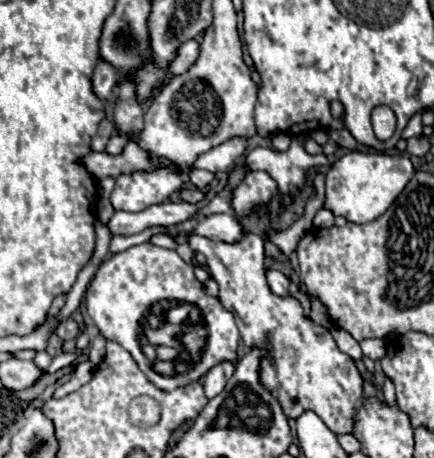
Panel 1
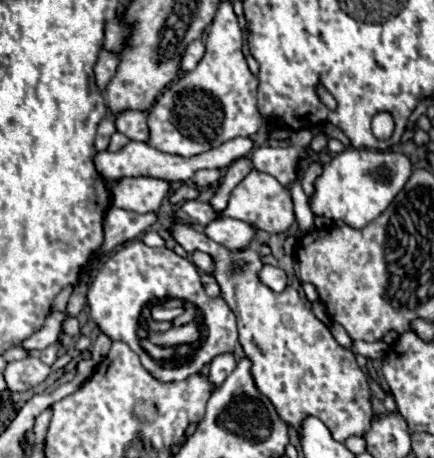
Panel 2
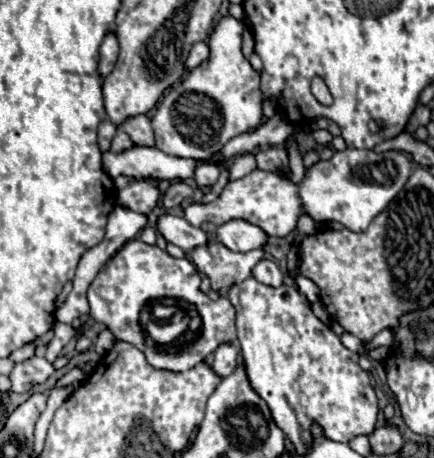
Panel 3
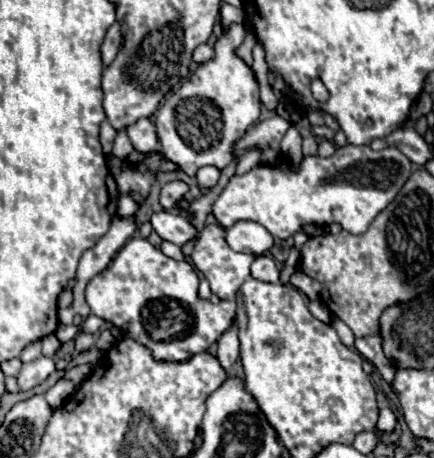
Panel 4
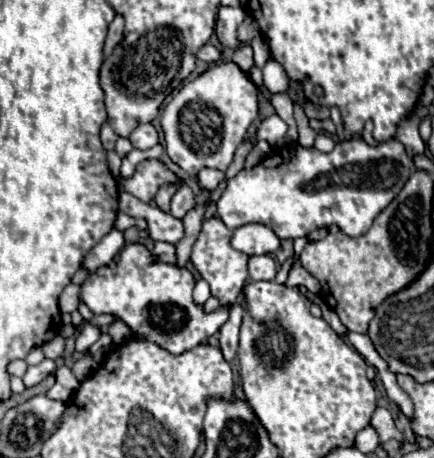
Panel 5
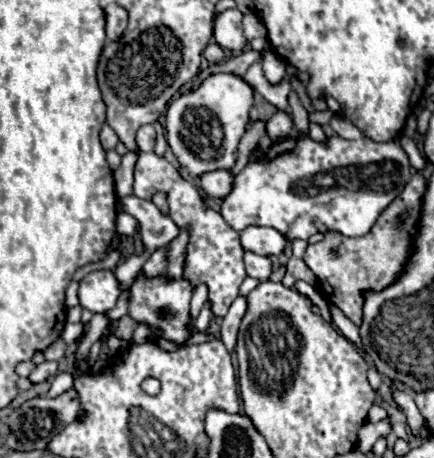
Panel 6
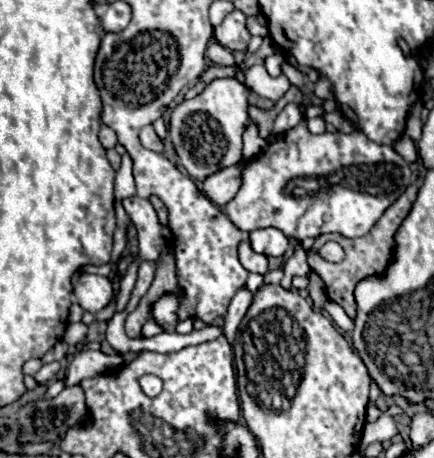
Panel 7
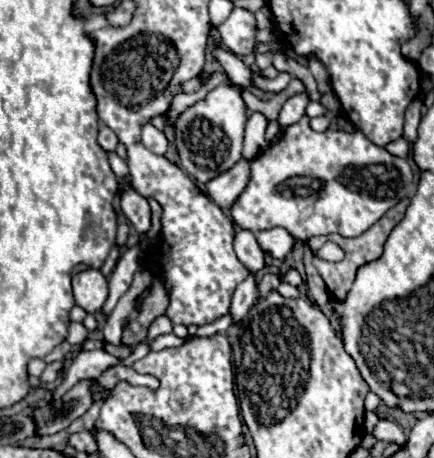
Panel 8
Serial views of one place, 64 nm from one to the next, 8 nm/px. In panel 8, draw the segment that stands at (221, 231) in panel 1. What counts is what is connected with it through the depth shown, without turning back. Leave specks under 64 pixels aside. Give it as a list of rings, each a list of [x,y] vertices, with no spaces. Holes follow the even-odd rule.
[[[270,228],[270,230],[258,232],[256,242],[260,244],[262,252],[270,254],[272,258],[284,260],[290,254],[290,250],[292,250],[296,240],[284,228]]]

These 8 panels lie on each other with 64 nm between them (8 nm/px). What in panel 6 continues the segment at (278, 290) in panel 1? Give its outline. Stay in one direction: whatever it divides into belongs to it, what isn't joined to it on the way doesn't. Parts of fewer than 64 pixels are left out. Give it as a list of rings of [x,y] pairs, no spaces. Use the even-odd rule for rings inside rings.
[[[246,252],[244,264],[246,264],[248,276],[252,276],[256,280],[268,280],[270,274],[272,274],[272,262],[270,262],[268,256],[258,256],[258,254]]]

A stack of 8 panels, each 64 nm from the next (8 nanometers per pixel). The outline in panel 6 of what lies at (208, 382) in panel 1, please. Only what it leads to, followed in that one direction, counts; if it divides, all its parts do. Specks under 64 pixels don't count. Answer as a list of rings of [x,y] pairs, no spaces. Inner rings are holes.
[[[238,296],[232,302],[228,314],[224,316],[222,330],[220,330],[220,340],[224,342],[228,352],[234,352],[234,348],[236,348],[236,336],[238,336],[238,328],[240,328],[240,322],[244,318],[244,312],[246,312],[246,298]]]

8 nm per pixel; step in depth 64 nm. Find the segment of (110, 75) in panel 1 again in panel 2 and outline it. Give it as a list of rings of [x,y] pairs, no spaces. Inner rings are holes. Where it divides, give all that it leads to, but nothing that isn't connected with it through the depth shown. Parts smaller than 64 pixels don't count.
[[[100,50],[100,56],[98,56],[98,62],[94,66],[94,76],[96,76],[96,84],[98,88],[104,92],[104,88],[108,86],[108,82],[112,80],[112,76],[116,74],[116,68],[118,68],[118,58],[116,54],[110,54],[106,50]]]

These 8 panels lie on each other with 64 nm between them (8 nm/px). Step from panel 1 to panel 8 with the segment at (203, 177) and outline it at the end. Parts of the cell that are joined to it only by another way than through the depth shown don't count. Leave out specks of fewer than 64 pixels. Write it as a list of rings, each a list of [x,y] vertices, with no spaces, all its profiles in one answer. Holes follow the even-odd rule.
[[[240,160],[238,164],[234,164],[230,170],[222,172],[220,176],[212,178],[206,184],[206,194],[224,210],[228,212],[230,206],[234,204],[234,200],[240,196],[240,192],[246,188],[248,184],[248,172],[250,172],[250,162],[248,160]]]

